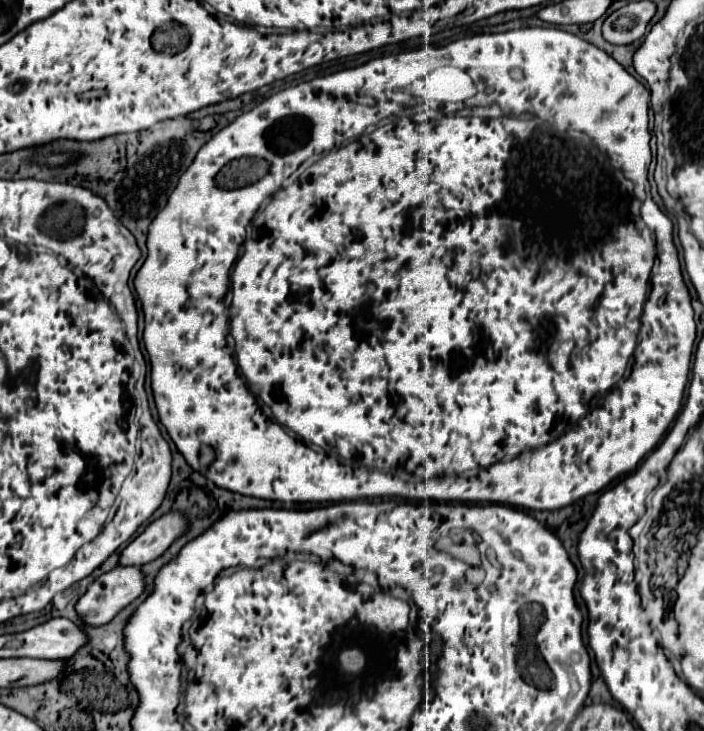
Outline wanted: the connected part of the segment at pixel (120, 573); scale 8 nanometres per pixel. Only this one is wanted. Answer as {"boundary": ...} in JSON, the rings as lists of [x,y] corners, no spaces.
{"boundary":[[[118,566],[96,578],[78,600],[76,610],[86,624],[102,626],[144,592],[144,572],[136,566]]]}

